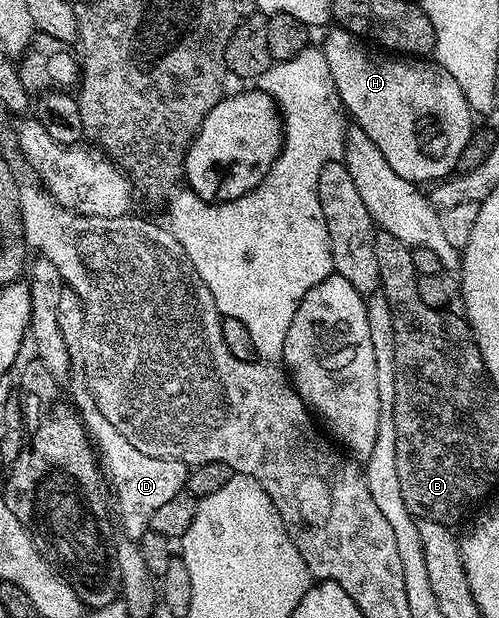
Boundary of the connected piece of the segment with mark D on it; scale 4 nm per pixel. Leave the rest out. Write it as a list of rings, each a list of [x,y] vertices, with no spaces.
[[[79,385],[70,394],[71,402],[74,404],[84,428],[88,430],[88,438],[92,440],[95,450],[98,452],[98,463],[103,474],[112,478],[112,491],[116,494],[116,507],[120,510],[120,527],[127,538],[138,541],[142,533],[150,530],[152,514],[161,507],[165,501],[170,501],[180,491],[188,486],[189,464],[183,463],[181,459],[155,459],[138,449],[127,445],[118,444],[118,433],[106,417],[96,408],[96,402],[87,386]]]

